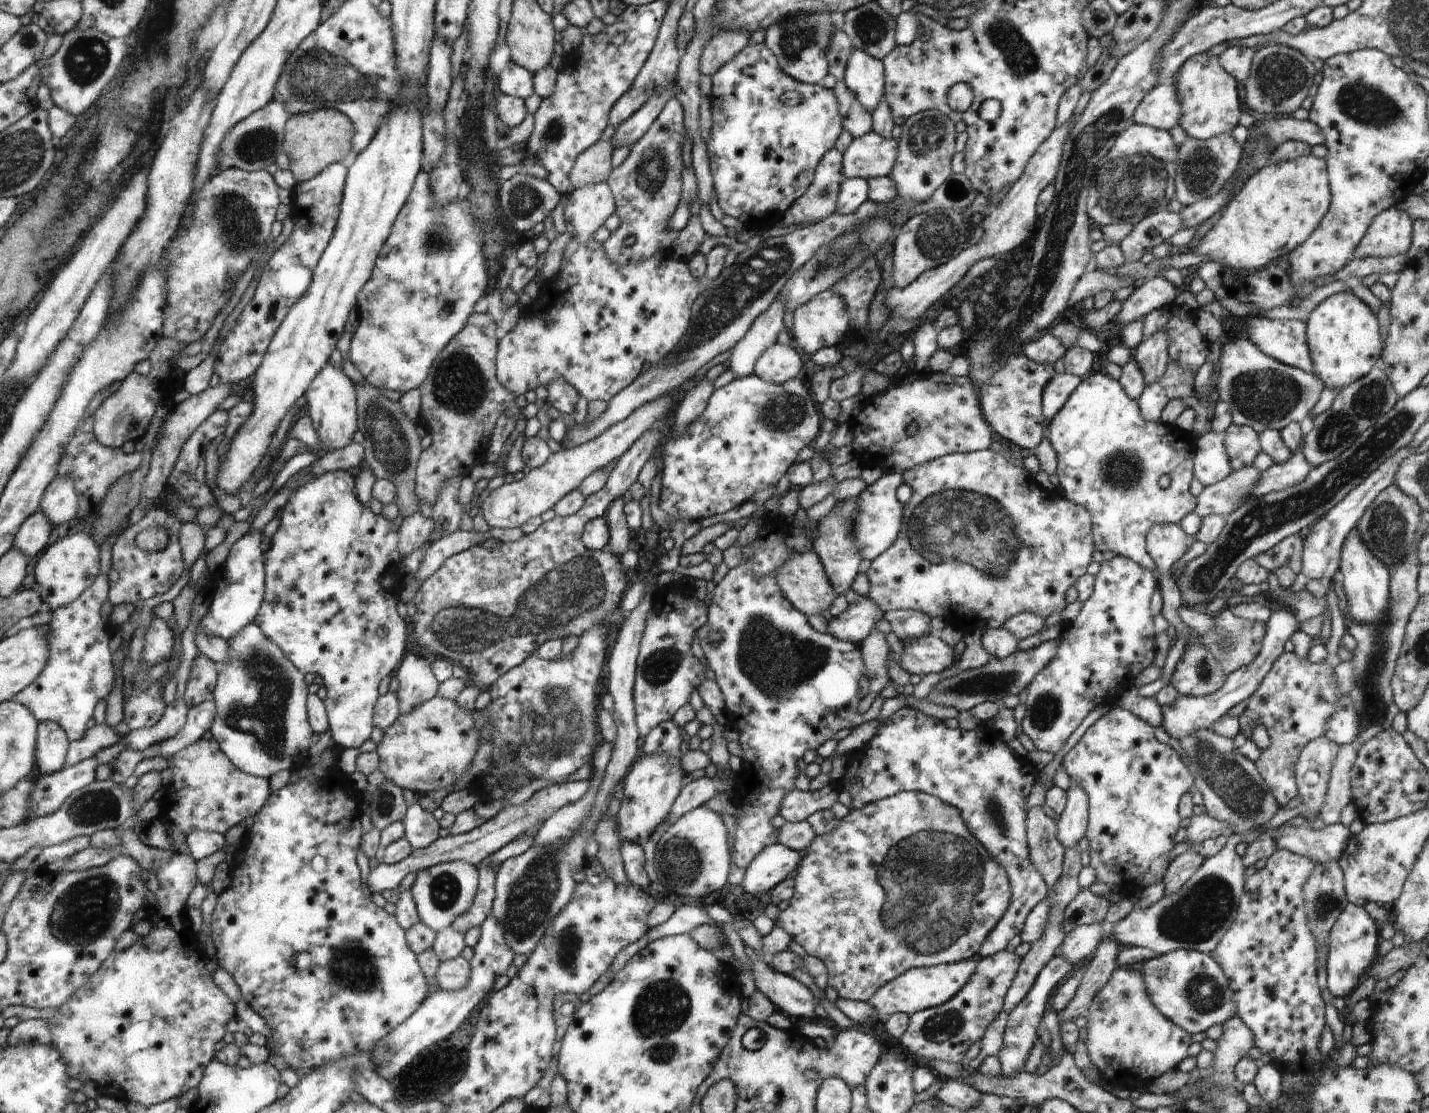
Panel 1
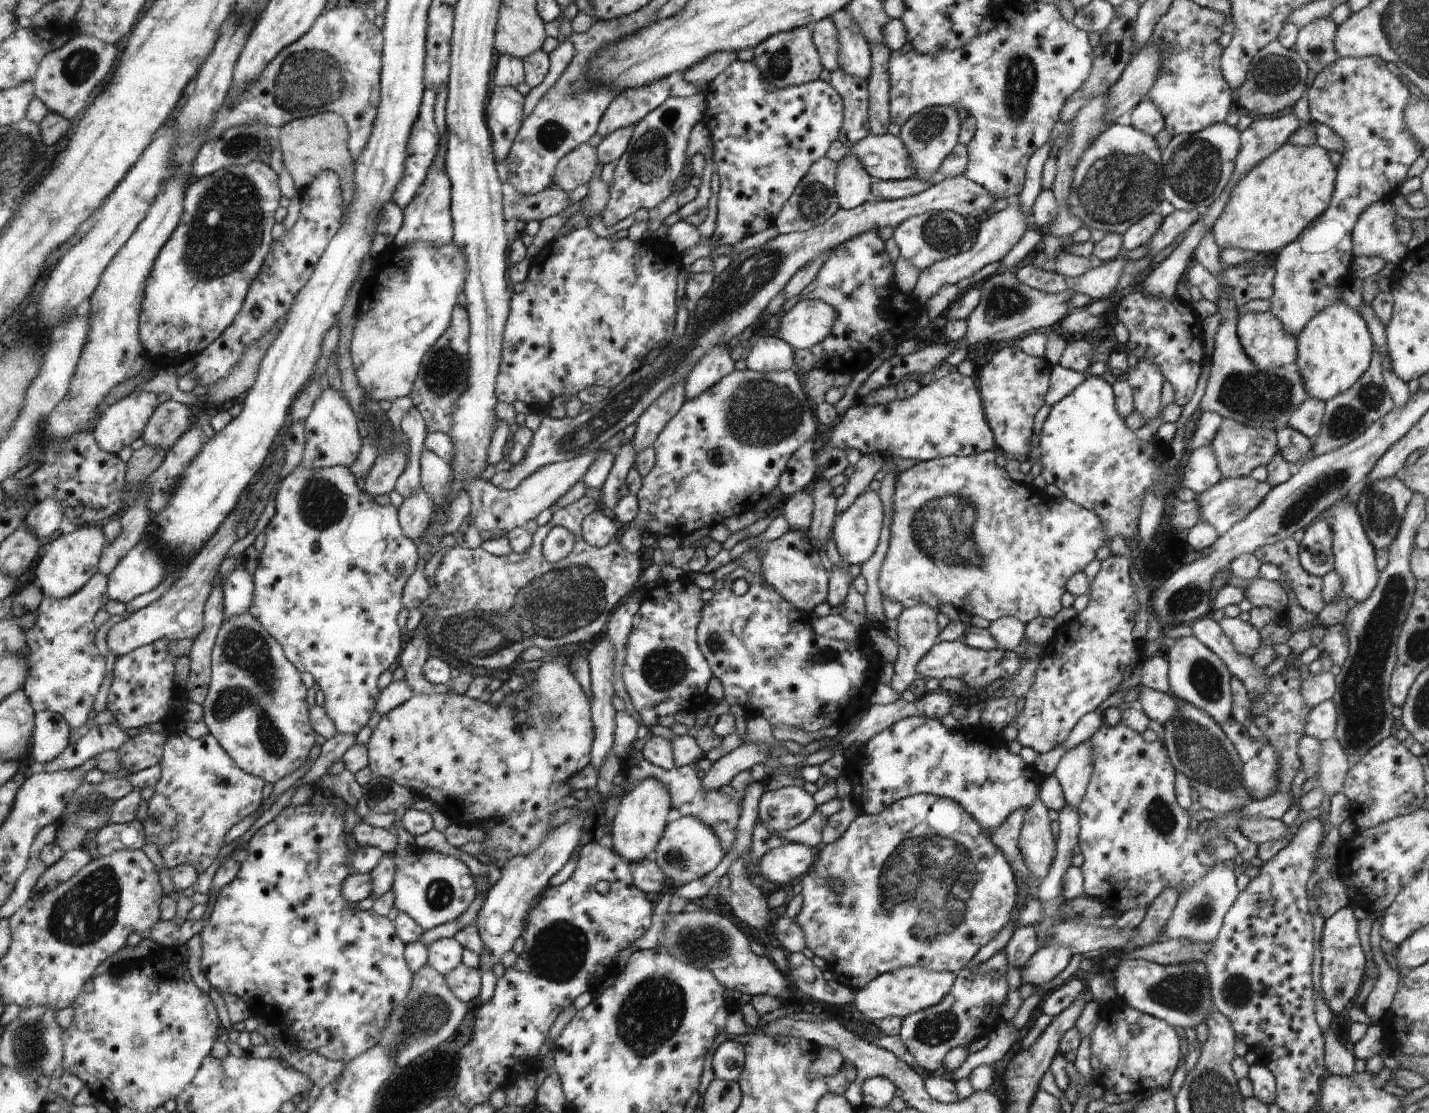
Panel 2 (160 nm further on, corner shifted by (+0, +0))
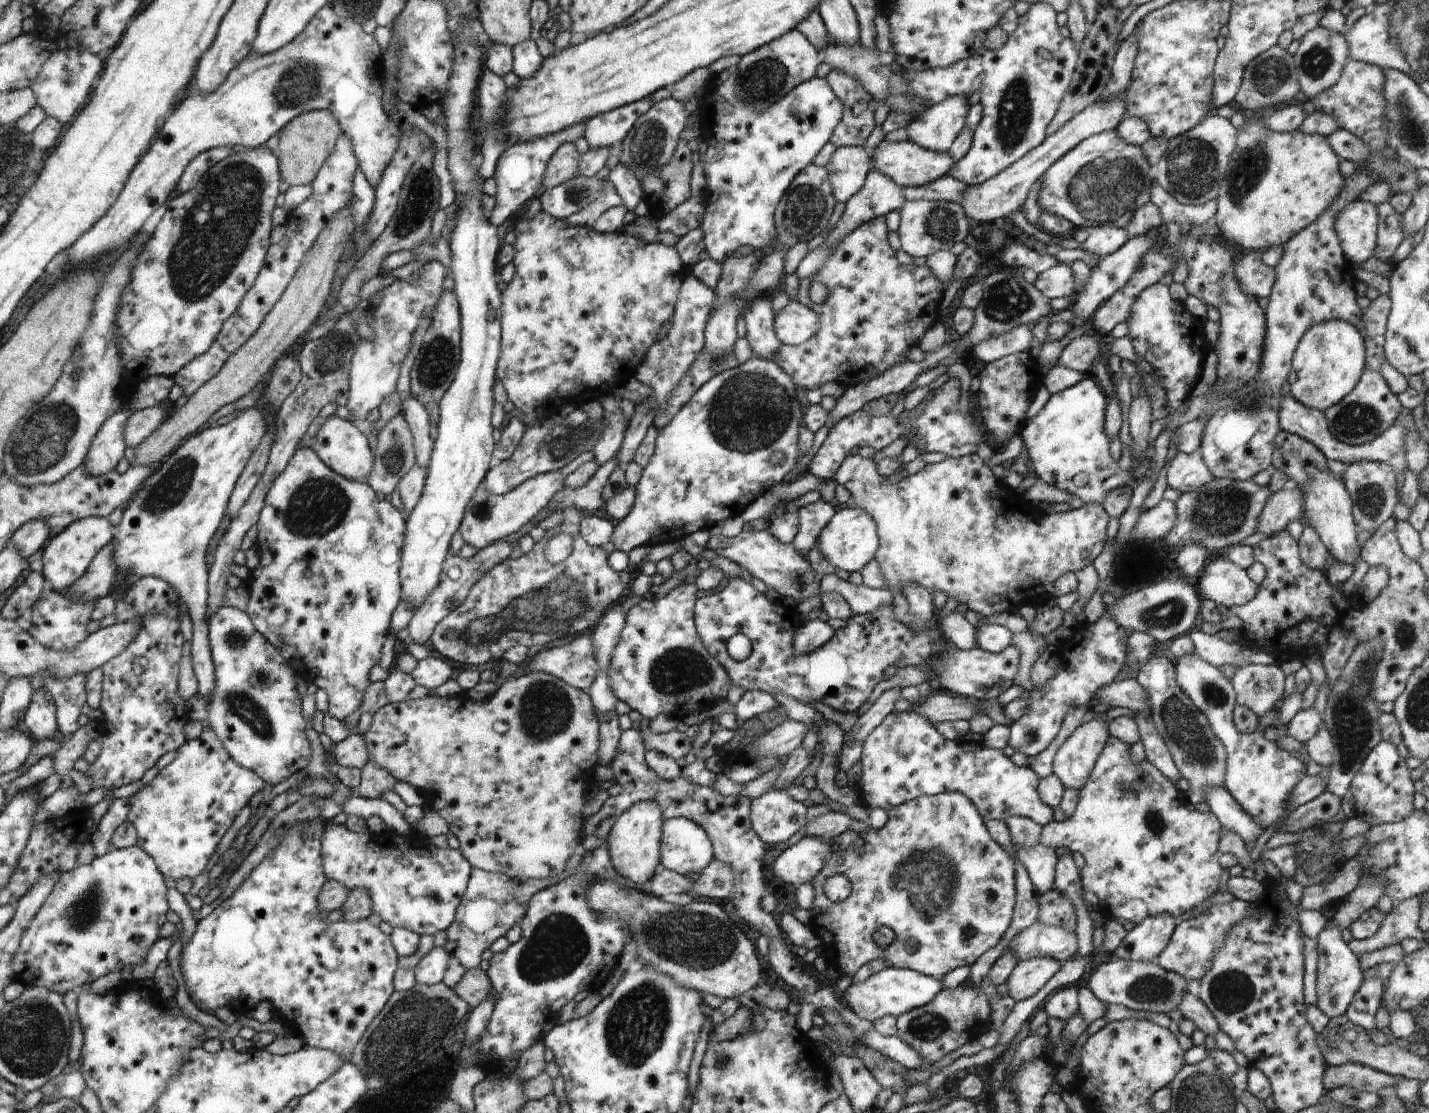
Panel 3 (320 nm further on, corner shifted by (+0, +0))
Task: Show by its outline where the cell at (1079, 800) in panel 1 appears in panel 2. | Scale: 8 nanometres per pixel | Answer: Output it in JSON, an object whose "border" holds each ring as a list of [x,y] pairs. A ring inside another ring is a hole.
{"border":[[[1089,740],[1068,749],[1059,760],[1053,775],[1060,783],[1066,805],[1076,809],[1085,795],[1093,771],[1093,760],[1093,748]]]}

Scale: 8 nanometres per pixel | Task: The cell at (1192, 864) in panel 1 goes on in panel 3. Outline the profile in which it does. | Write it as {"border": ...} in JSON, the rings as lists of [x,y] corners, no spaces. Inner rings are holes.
{"border":[[[1168,913],[1148,917],[1126,933],[1120,946],[1115,948],[1112,954],[1118,959],[1127,961],[1154,962],[1155,958],[1166,948],[1168,942],[1170,942],[1170,937],[1175,928],[1176,919]]]}

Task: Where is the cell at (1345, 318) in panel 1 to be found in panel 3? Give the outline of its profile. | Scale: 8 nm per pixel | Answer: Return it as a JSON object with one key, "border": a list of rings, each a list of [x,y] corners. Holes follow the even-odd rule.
{"border":[[[1334,319],[1312,325],[1293,354],[1287,378],[1289,394],[1302,405],[1324,412],[1352,392],[1365,369],[1366,357],[1364,337],[1353,324]]]}

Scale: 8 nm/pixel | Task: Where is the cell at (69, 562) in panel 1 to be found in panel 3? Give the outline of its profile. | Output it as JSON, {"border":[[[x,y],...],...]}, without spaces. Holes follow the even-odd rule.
{"border":[[[86,517],[75,520],[57,535],[51,536],[48,546],[43,548],[35,563],[39,567],[46,585],[61,592],[90,568],[91,562],[114,537],[114,526],[107,517]]]}

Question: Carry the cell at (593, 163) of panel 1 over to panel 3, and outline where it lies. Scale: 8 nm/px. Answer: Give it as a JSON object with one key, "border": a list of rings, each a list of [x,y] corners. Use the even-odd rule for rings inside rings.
{"border":[[[565,142],[559,146],[554,156],[547,162],[547,173],[544,173],[544,186],[549,189],[561,185],[565,180],[570,180],[577,174],[580,153],[573,142]]]}

